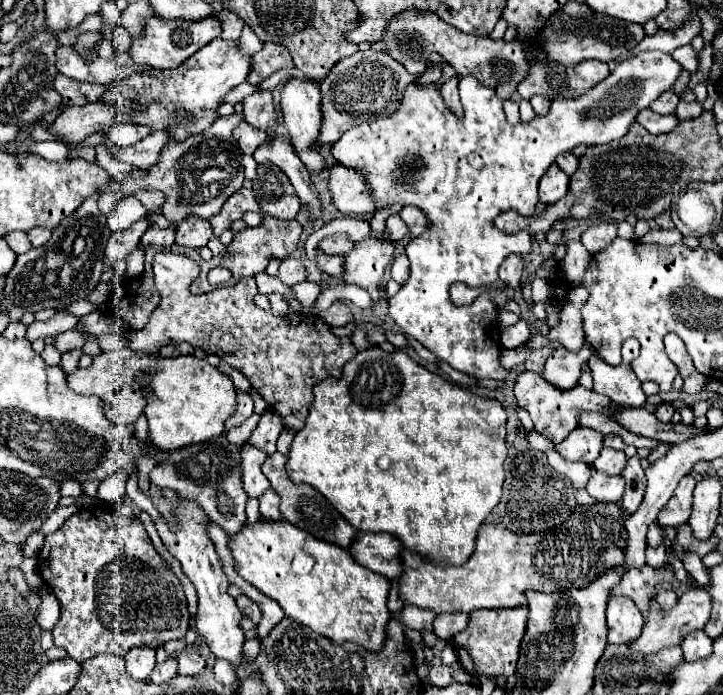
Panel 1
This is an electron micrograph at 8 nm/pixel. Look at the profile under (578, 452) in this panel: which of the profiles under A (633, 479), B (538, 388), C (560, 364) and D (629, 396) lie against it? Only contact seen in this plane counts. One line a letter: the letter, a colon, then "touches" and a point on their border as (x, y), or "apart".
A: apart
B: touches (566, 436)
C: apart
D: apart

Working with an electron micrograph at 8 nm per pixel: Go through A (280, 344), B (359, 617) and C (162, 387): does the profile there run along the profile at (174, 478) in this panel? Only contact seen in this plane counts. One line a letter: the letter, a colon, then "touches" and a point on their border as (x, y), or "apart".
A: apart
B: touches (239, 531)
C: touches (195, 443)

